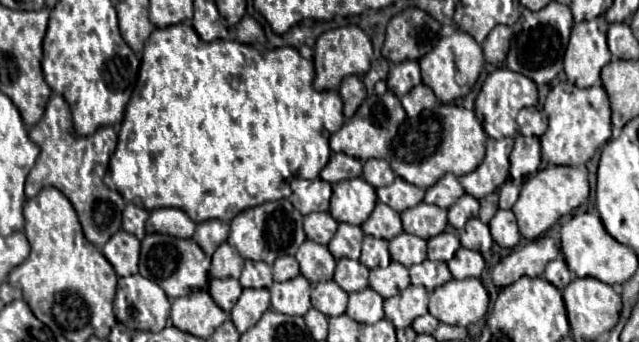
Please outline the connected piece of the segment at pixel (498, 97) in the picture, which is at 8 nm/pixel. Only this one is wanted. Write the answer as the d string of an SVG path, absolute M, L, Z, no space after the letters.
M497 68L485 78L485 82L481 86L481 92L475 100L475 114L477 114L479 122L483 124L483 130L491 138L499 140L499 138L505 138L505 136L515 136L517 128L519 128L517 122L515 122L517 112L525 106L535 106L537 98L539 98L537 86L531 78L517 74L517 72L511 72L509 68Z

